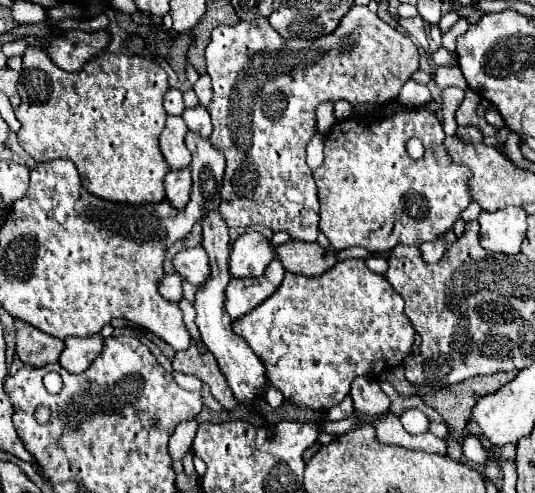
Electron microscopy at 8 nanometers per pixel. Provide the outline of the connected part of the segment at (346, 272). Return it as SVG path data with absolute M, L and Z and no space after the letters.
M360 259L338 261L336 267L318 277L286 271L274 295L246 317L234 321L232 327L264 363L270 385L278 389L288 403L312 411L328 411L338 405L338 401L350 393L350 385L356 377L380 375L384 369L402 365L414 345L414 329L404 315L402 297L392 291L382 275L372 273Z

